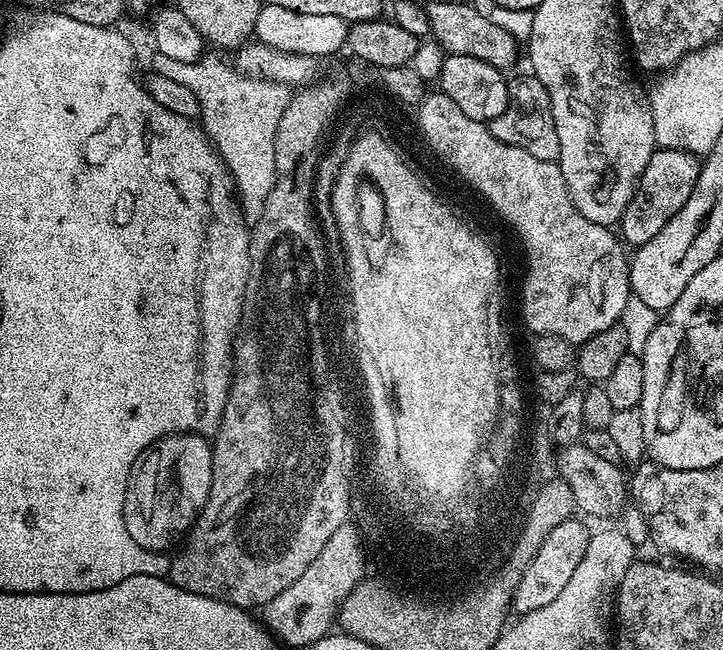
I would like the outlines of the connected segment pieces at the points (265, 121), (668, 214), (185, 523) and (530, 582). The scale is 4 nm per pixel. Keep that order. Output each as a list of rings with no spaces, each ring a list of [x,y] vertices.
[[[160,52],[153,57],[151,71],[155,75],[182,82],[182,86],[194,90],[200,103],[202,127],[228,170],[244,219],[249,225],[256,224],[258,218],[262,218],[270,190],[276,185],[274,134],[278,130],[278,118],[282,118],[282,110],[286,110],[290,99],[289,86],[248,76],[231,63],[223,64],[220,60],[203,58],[196,62],[178,62]]]
[[[657,147],[650,162],[646,162],[640,184],[618,225],[619,235],[625,245],[639,246],[650,242],[650,238],[654,238],[654,234],[658,234],[658,230],[662,230],[662,226],[666,226],[666,222],[670,222],[670,218],[674,218],[674,214],[678,214],[678,210],[686,206],[686,198],[690,198],[698,182],[700,165],[701,161],[691,152]]]
[[[175,432],[172,436],[154,441],[132,464],[124,491],[124,521],[130,538],[134,538],[134,542],[138,542],[145,553],[160,552],[163,548],[170,547],[176,539],[179,541],[204,509],[211,481],[212,444],[209,437],[201,436],[199,432]]]
[[[573,518],[562,522],[559,526],[554,526],[550,534],[538,546],[538,554],[528,564],[523,565],[520,581],[510,596],[510,604],[513,609],[517,608],[517,613],[533,612],[542,610],[542,606],[550,606],[558,594],[566,587],[566,582],[570,582],[570,577],[574,575],[574,570],[578,570],[578,562],[582,562],[582,554],[586,554],[586,546],[590,535],[590,528],[583,524],[585,521],[580,518]]]

